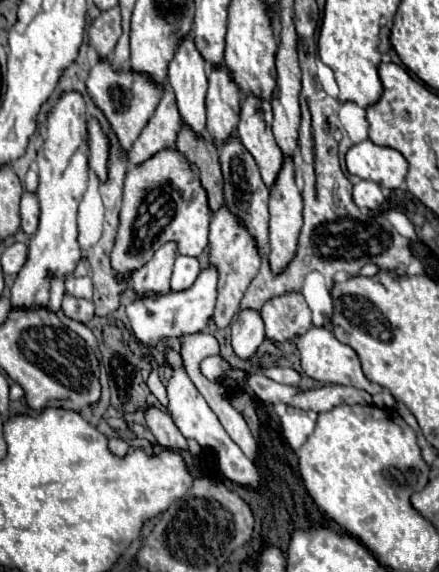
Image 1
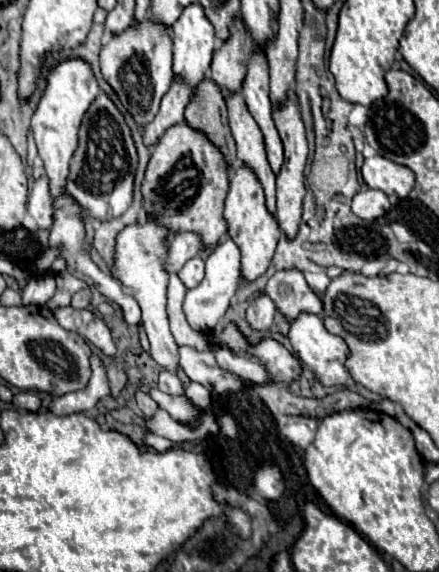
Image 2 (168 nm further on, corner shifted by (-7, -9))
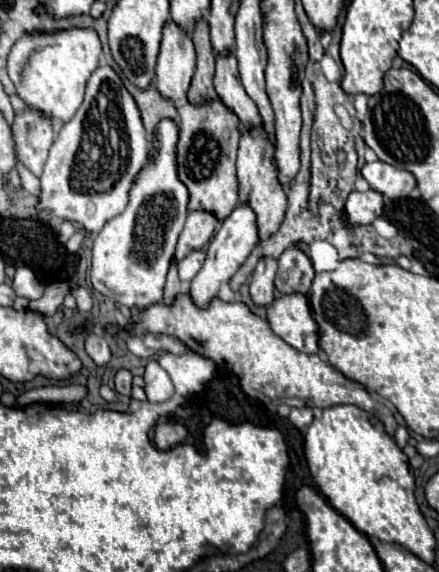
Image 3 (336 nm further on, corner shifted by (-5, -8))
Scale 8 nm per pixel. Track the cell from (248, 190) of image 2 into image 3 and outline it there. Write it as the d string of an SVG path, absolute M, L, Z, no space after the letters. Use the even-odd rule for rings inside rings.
M264 125L246 129L242 133L240 147L238 147L238 161L236 161L238 181L240 181L240 201L250 203L250 207L254 209L254 213L258 217L258 229L260 229L262 239L266 239L278 231L278 227L284 219L284 213L286 213L286 205L288 205L286 187L278 179L274 153L276 153L276 147L272 145Z

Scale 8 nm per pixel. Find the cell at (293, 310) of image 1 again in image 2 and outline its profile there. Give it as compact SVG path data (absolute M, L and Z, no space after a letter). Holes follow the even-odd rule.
M298 270L276 272L266 286L268 296L276 304L276 310L284 314L288 322L294 322L298 314L320 314L322 300L308 288L304 274Z

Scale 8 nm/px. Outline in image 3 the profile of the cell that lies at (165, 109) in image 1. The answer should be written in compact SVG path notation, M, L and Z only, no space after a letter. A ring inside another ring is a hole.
M168 19L164 25L156 63L158 91L168 99L180 101L180 97L186 97L194 69L196 69L196 51L192 37L172 19Z

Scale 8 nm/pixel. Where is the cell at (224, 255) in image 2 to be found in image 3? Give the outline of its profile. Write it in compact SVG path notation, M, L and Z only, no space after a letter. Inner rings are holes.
M238 203L234 211L222 221L220 229L212 237L208 251L206 251L206 261L200 269L200 273L192 279L190 285L190 295L198 307L206 307L212 297L218 295L222 281L230 281L230 277L238 271L238 267L246 261L250 255L252 247L258 243L258 225L256 225L256 215L248 203Z

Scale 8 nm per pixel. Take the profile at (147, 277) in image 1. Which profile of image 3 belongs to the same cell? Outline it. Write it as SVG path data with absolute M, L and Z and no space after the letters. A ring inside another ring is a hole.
M204 209L190 211L188 219L186 219L186 225L184 225L184 231L182 231L180 239L178 239L178 247L176 247L174 259L180 261L190 251L202 249L202 245L206 245L210 241L210 237L216 231L218 223L220 221L218 221L218 217L214 213L208 213Z

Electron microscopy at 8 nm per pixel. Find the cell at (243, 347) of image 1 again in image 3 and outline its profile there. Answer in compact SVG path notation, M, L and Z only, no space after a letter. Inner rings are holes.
M260 257L250 281L250 295L256 305L268 305L274 299L274 277L278 261L274 257Z

